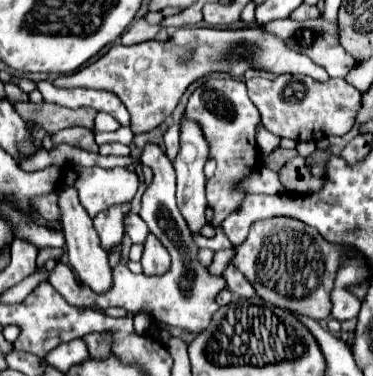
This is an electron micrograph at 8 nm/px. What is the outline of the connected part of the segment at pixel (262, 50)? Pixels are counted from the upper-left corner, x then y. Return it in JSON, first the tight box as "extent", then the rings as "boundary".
{"extent":[52,28,328,134],"boundary":[[[178,28],[170,40],[148,40],[134,46],[114,44],[102,58],[80,68],[74,74],[52,80],[58,88],[92,88],[114,92],[130,112],[130,128],[134,134],[160,126],[176,108],[184,90],[210,72],[228,72],[238,78],[248,68],[262,68],[274,74],[306,74],[314,80],[328,80],[328,72],[310,58],[282,46],[278,38],[262,34],[260,28],[216,30],[216,28]]]}

